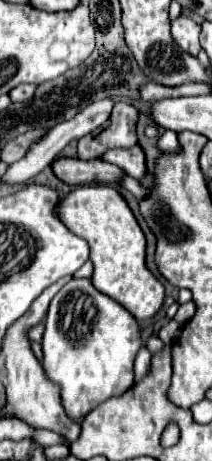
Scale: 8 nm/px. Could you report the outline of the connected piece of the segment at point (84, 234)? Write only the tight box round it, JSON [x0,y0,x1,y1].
[60,185,164,321]

